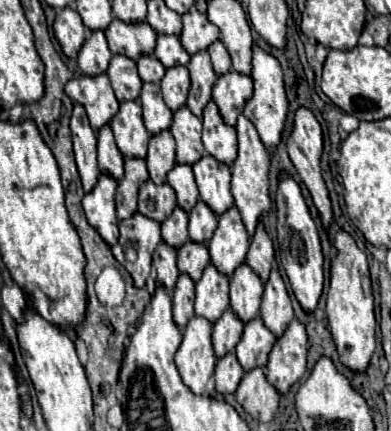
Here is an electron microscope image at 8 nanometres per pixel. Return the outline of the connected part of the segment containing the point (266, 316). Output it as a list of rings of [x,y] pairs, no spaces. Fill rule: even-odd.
[[[277,267],[271,269],[271,275],[265,283],[265,293],[261,301],[261,317],[265,325],[279,337],[287,323],[293,319],[293,307],[291,307],[291,297],[287,291],[287,285],[279,273]]]

